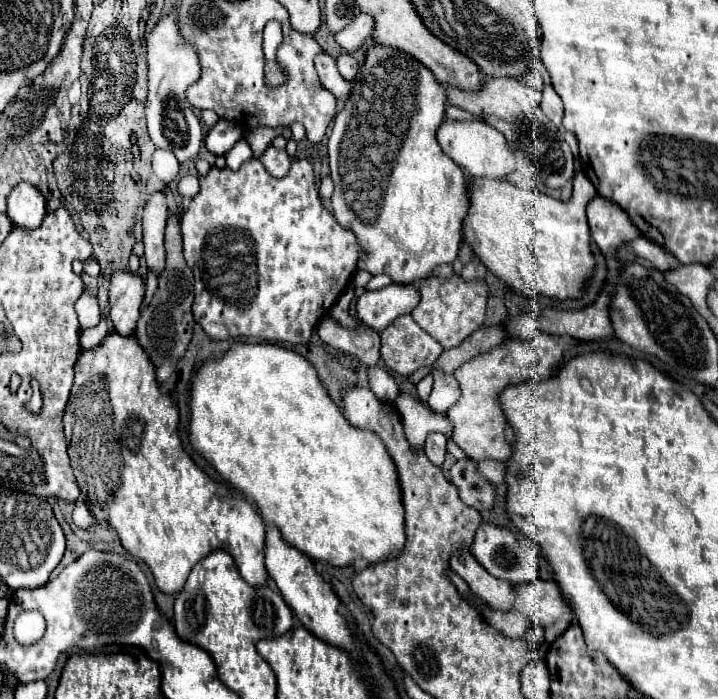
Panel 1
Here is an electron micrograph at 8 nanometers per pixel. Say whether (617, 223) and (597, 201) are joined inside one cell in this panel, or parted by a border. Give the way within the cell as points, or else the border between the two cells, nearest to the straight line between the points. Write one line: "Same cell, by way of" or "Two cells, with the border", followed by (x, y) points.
Same cell, by way of (615, 214)

